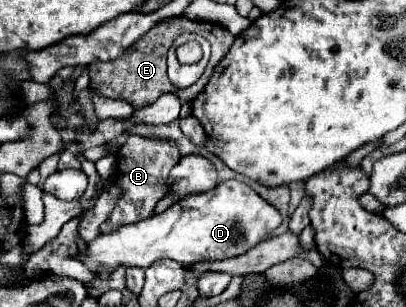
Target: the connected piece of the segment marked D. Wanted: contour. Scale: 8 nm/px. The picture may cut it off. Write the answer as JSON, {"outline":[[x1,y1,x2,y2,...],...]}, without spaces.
{"outline":[[223,181,213,191,173,203,159,215,151,215,139,223,121,225,113,233,95,237,87,243,85,251,77,253,77,259,83,261,93,275,99,275,101,271,113,273,121,265,147,269,165,257,181,265,193,265,199,261,241,255,263,241,279,225,279,211,271,209,271,205,267,205,267,201,263,201,249,185,243,185,241,181]]}

